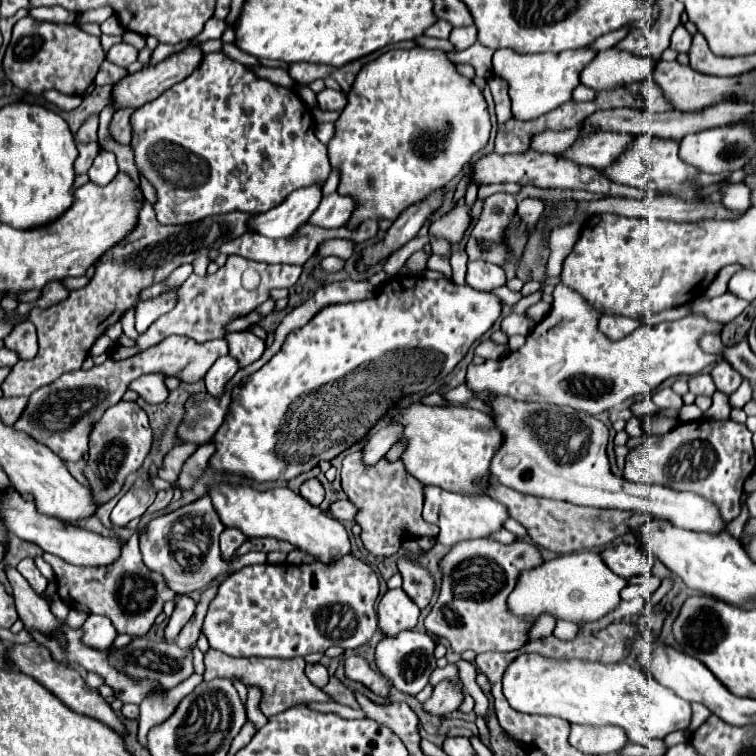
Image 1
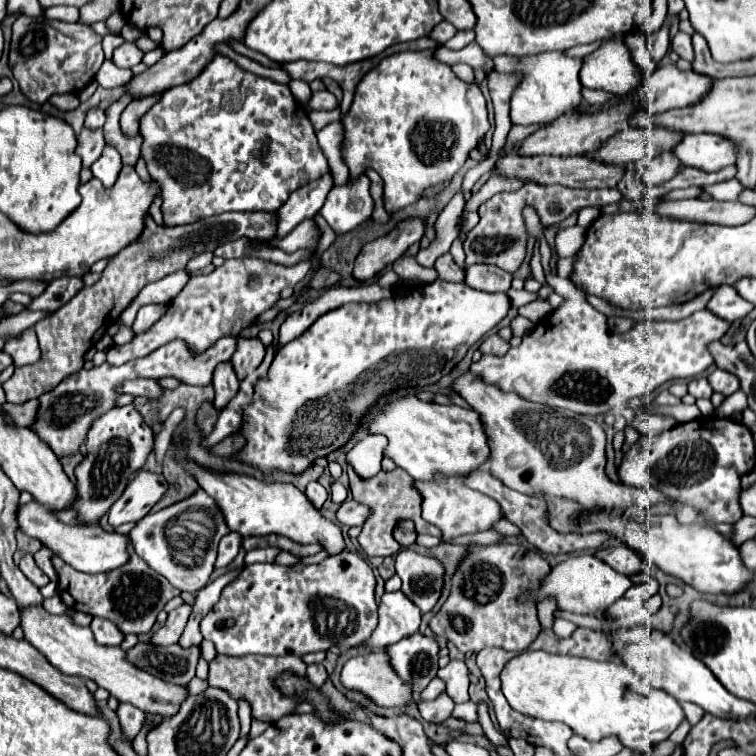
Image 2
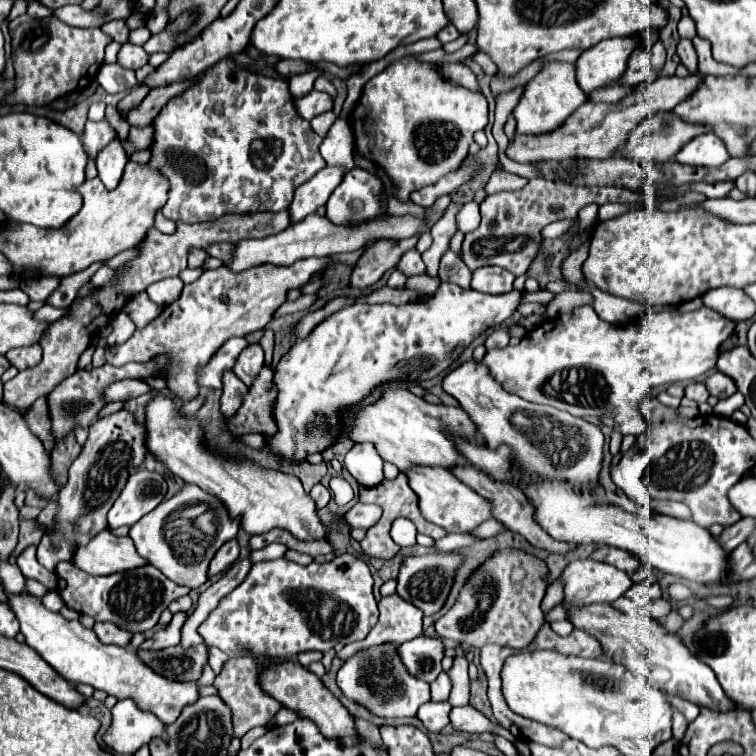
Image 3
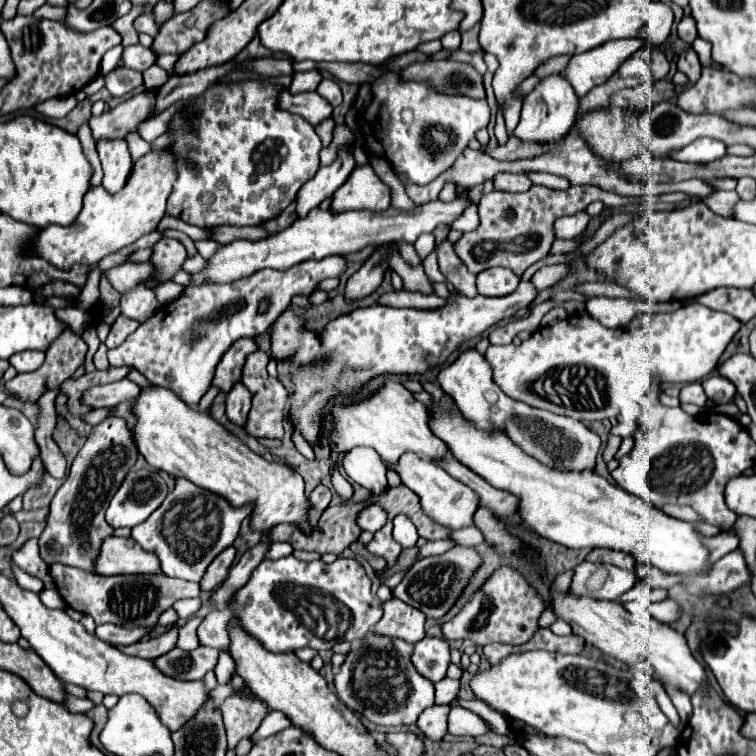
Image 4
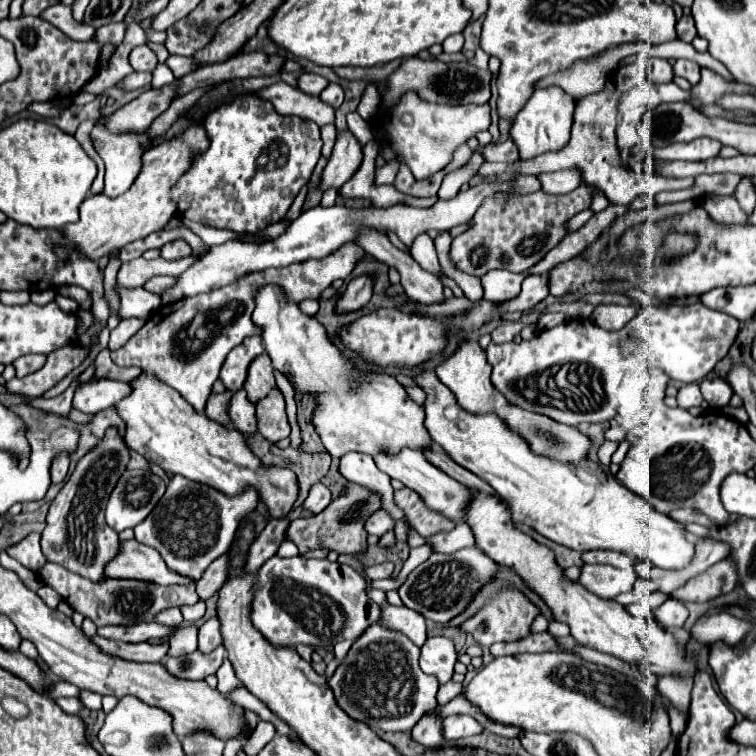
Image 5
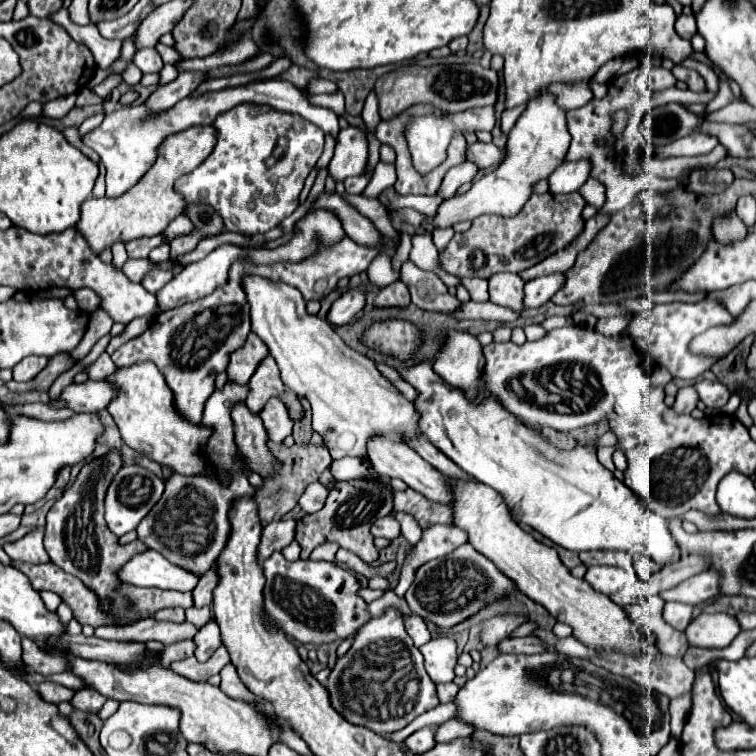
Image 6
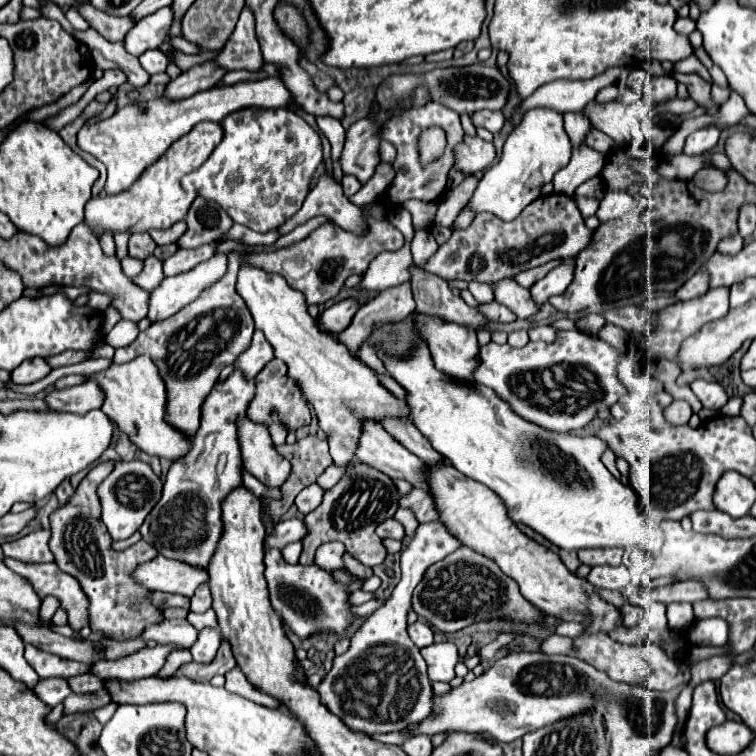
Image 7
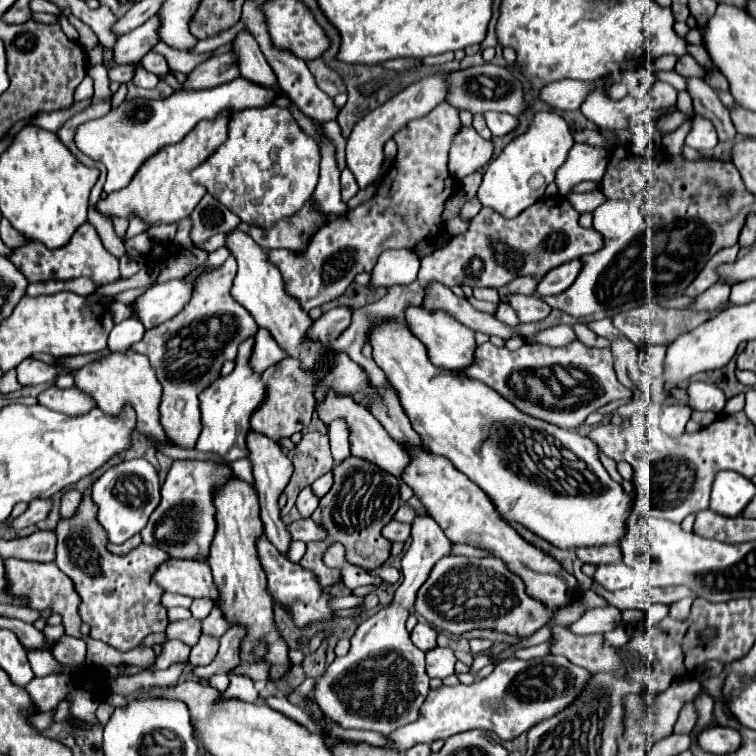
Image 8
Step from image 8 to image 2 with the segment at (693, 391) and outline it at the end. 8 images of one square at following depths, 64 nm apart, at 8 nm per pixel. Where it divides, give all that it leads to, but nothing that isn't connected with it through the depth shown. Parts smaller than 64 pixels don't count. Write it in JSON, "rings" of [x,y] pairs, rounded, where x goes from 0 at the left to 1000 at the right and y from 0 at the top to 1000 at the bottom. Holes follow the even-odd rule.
{"rings":[[[944,489],[942,495],[937,495],[937,505],[939,505],[942,516],[952,519],[955,524],[966,524],[979,513],[976,500],[960,489]]]}

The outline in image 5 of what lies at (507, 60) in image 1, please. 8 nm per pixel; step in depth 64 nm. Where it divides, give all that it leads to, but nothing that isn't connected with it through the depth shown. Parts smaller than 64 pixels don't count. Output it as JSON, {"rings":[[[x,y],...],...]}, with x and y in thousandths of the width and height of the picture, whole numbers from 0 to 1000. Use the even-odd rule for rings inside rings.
{"rings":[[[728,114],[722,119],[709,119],[698,138],[683,151],[683,159],[675,169],[675,183],[685,196],[685,212],[701,212],[722,201],[738,201],[754,185],[759,130],[749,124],[738,114]]]}

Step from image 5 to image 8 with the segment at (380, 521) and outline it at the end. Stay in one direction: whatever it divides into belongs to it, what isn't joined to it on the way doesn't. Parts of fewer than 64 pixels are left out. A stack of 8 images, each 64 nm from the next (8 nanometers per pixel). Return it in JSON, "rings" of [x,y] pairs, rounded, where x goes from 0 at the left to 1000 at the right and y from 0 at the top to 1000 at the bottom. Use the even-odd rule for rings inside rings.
{"rings":[[[519,688],[513,696],[508,696],[508,709],[519,717],[537,717],[542,712],[542,693],[532,693]]]}

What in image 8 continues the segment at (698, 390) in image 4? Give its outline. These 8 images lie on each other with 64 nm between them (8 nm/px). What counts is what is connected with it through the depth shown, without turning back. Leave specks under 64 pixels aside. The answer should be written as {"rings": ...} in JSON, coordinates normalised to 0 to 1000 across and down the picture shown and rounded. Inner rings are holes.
{"rings":[[[884,537],[873,545],[873,569],[884,577],[899,577],[913,553],[913,542],[905,537]]]}

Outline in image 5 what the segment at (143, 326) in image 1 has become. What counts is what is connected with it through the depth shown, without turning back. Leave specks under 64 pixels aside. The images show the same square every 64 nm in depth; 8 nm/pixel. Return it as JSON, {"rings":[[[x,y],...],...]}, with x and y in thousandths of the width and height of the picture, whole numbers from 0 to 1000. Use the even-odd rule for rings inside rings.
{"rings":[[[153,378],[156,394],[159,394],[159,407],[156,407],[156,421],[167,423],[167,421],[188,421],[196,423],[196,418],[201,418],[201,413],[206,413],[206,407],[212,407],[212,392],[201,389],[190,381],[164,381],[164,378]]]}

